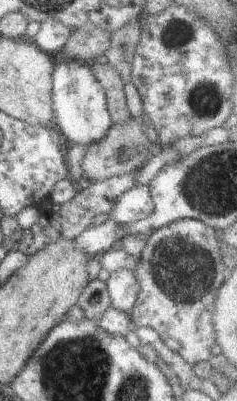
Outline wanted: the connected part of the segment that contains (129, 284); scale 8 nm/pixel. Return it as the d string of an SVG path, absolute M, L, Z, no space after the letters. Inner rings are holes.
M129 269L111 272L107 286L111 298L111 308L129 315L140 293L139 283L133 272Z

